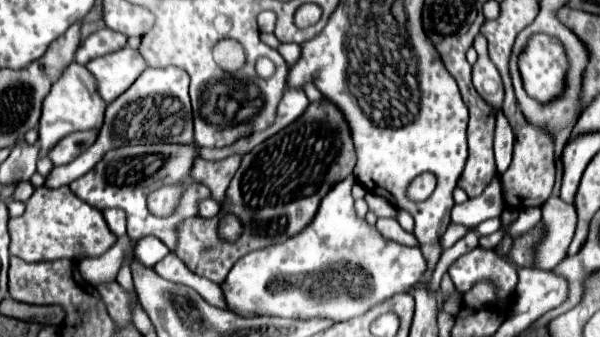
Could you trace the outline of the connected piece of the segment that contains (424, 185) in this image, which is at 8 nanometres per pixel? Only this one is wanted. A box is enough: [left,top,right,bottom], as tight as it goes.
[407,172,436,202]

